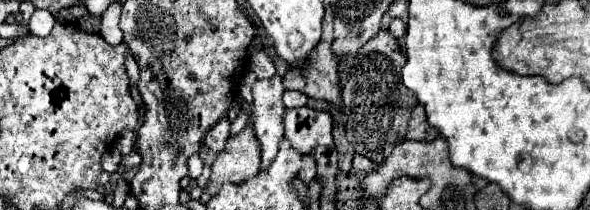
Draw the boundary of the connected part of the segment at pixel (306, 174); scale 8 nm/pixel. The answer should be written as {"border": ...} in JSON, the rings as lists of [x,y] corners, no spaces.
{"border":[[[303,157],[303,169],[299,171],[299,175],[297,175],[305,185],[315,177],[315,161],[311,159],[311,157]]]}

